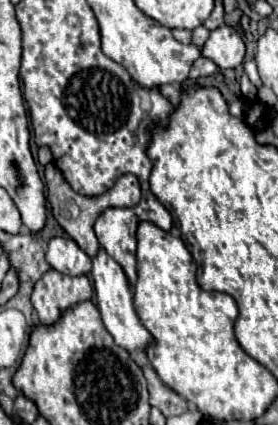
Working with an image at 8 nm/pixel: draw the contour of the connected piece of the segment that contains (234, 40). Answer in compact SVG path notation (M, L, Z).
M221 26L211 32L209 40L201 48L201 56L213 60L219 70L237 68L245 58L245 44L235 28Z

